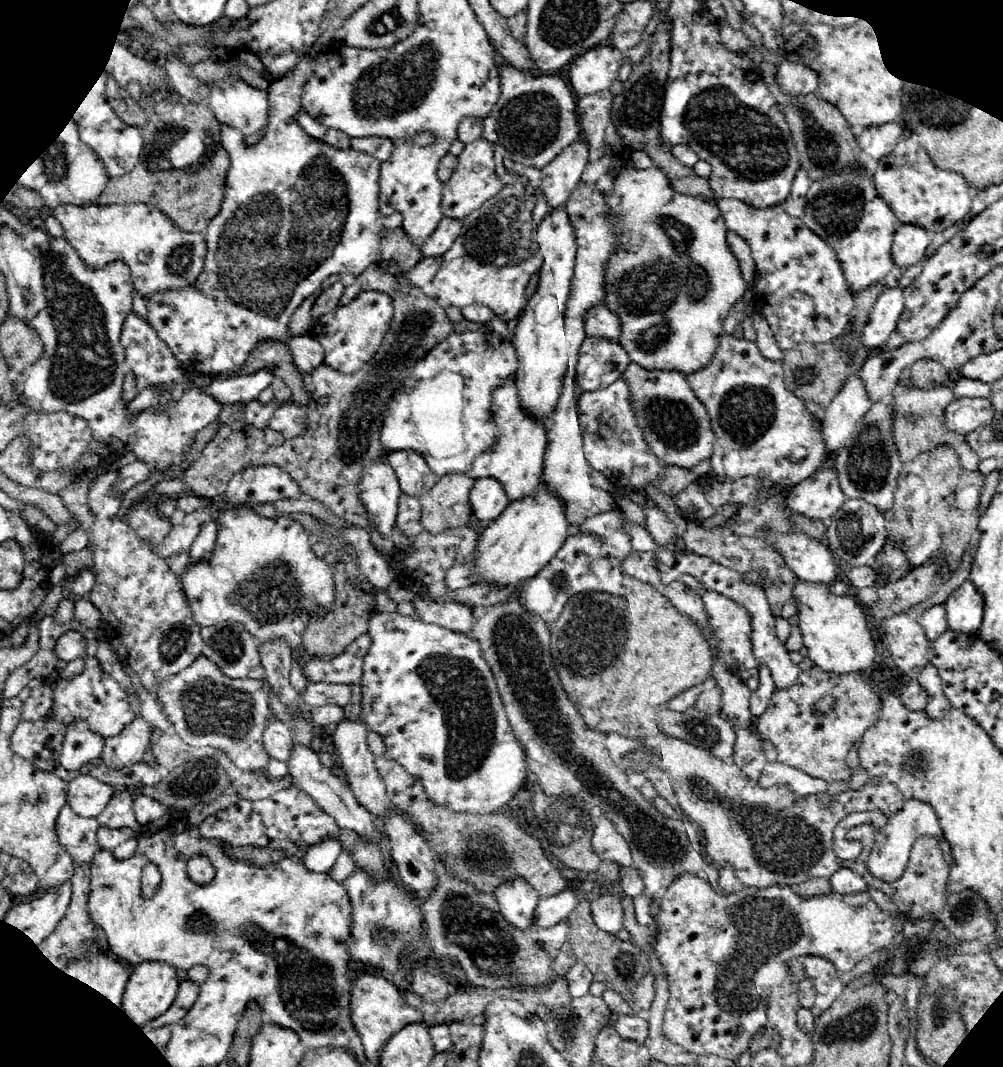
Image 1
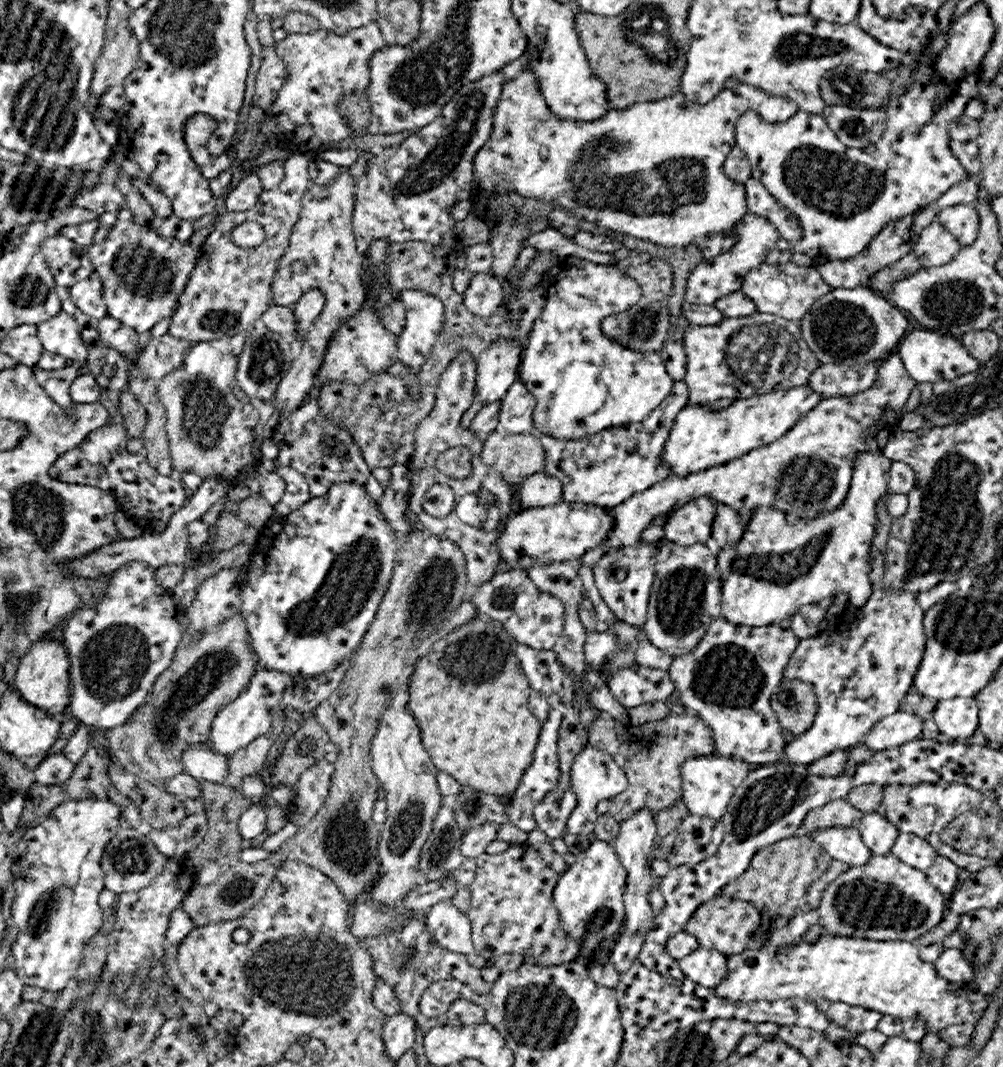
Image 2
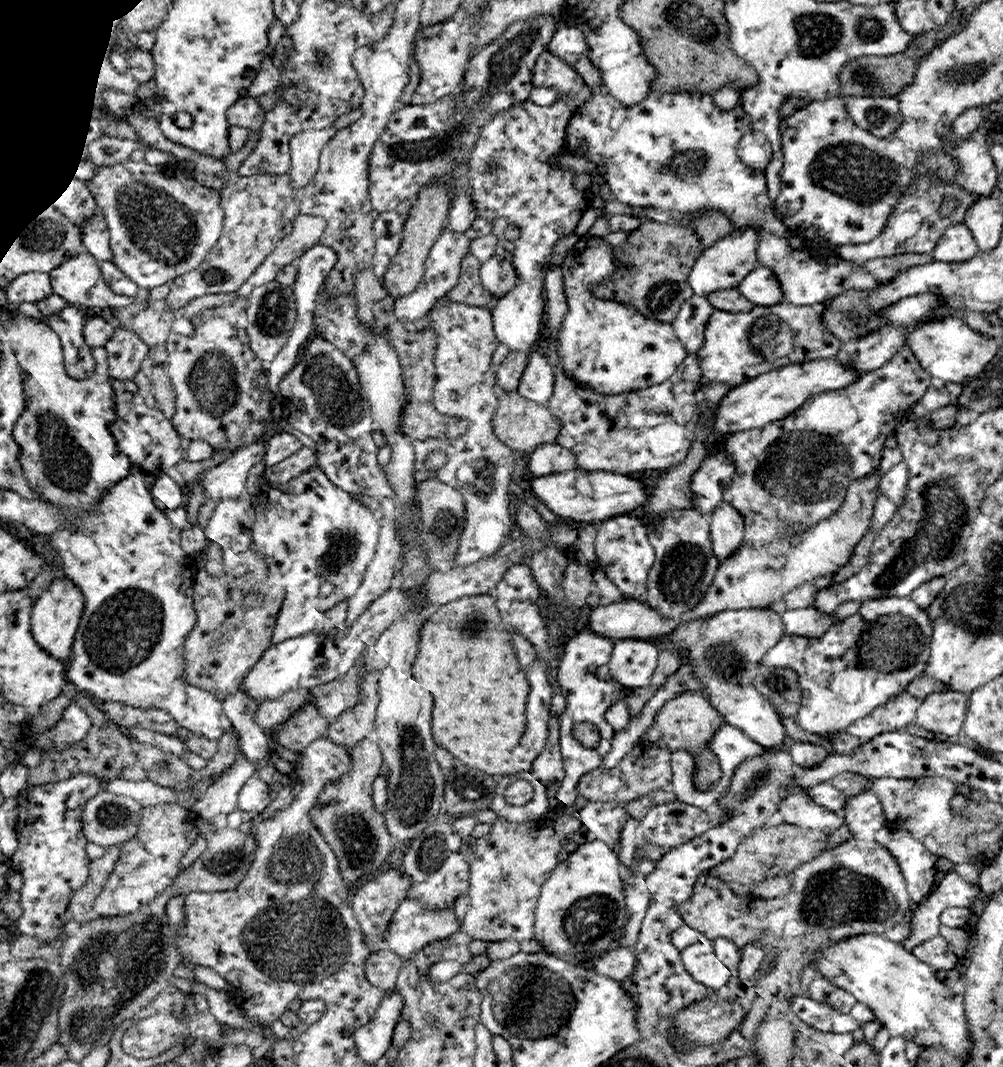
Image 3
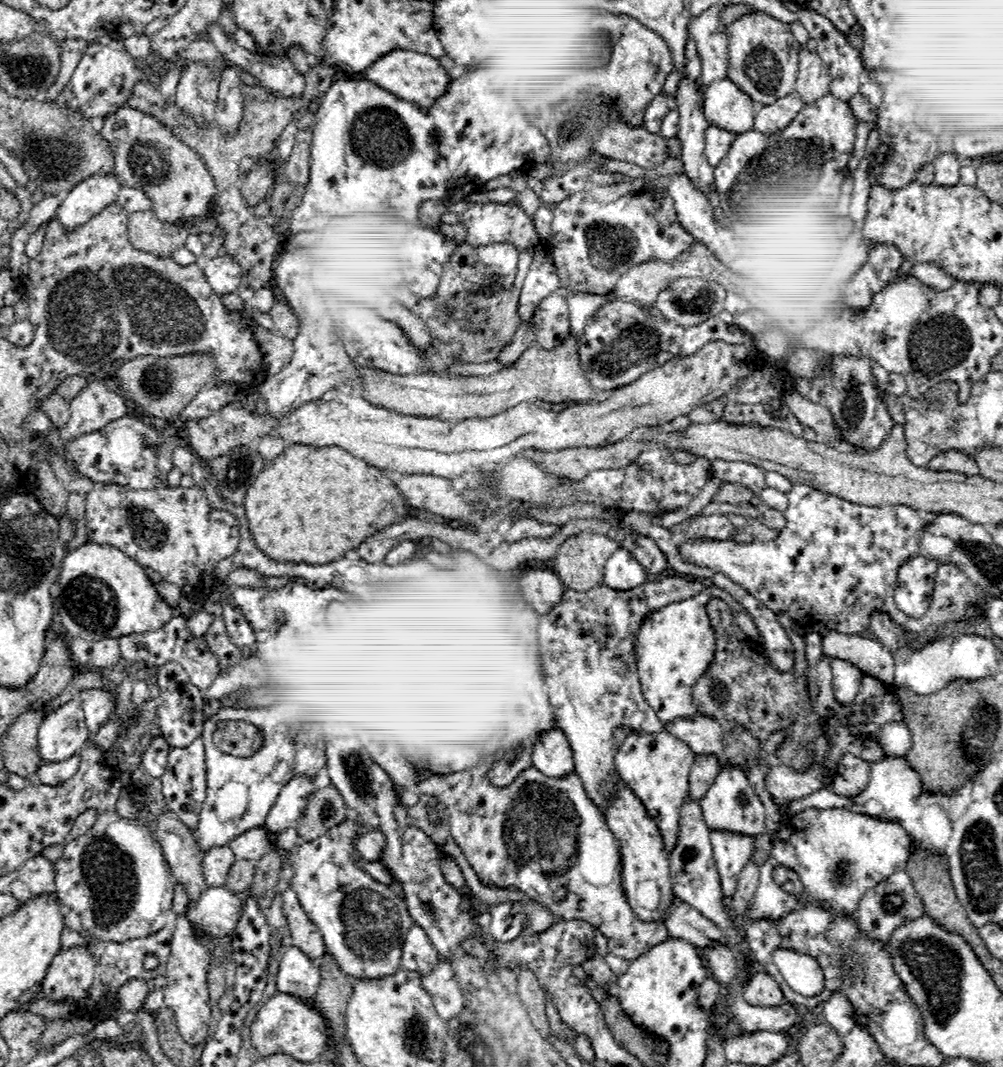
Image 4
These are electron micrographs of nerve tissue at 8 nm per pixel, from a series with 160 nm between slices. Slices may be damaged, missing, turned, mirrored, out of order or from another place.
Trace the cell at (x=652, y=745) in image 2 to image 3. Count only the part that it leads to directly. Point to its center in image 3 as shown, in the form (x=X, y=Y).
(x=687, y=723)

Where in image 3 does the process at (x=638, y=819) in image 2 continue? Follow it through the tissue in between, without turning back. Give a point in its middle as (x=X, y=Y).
(x=607, y=820)

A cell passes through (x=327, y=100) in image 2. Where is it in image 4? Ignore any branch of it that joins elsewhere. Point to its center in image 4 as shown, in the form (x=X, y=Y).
(x=928, y=337)

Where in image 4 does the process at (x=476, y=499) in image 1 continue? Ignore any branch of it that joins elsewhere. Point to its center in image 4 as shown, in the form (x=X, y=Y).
(x=541, y=589)

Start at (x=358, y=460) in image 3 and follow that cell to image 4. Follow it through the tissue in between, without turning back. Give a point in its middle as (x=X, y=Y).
(x=622, y=341)

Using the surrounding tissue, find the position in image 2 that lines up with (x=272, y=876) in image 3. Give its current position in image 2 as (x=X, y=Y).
(x=272, y=904)

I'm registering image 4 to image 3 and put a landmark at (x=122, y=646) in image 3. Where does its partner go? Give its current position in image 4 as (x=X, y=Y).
(x=368, y=136)

